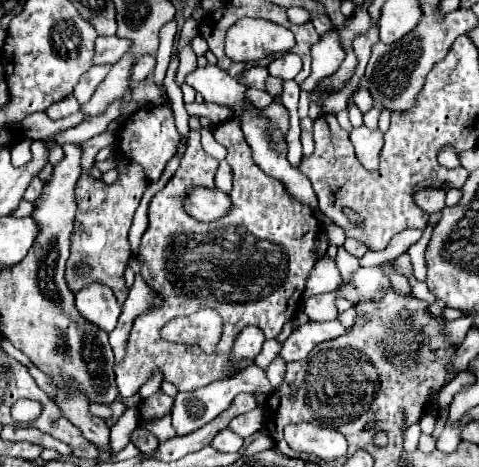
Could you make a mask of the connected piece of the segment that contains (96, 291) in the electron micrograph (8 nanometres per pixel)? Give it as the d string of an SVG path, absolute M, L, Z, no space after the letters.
M90 284L82 288L76 294L76 308L88 322L96 324L100 330L106 332L114 330L120 316L120 306L114 292L108 286L100 284Z

